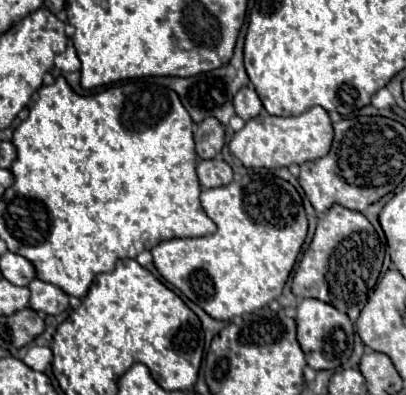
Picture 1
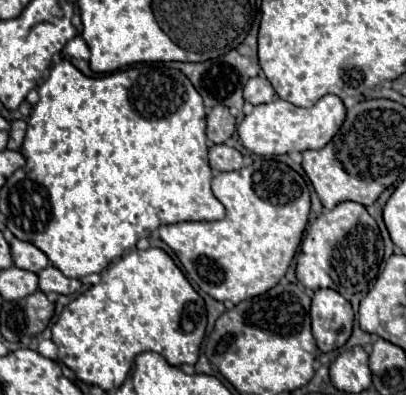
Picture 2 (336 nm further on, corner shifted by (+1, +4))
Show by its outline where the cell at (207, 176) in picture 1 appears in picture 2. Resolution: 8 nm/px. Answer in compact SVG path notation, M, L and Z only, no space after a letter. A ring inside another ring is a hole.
M213 145L209 149L209 165L213 171L239 171L243 167L243 157L233 147Z

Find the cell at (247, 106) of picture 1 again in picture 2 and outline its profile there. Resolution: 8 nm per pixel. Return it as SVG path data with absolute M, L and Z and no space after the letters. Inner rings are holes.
M257 75L253 79L247 81L245 89L243 89L243 99L249 101L251 105L261 105L261 103L271 103L275 101L275 91L271 87L271 83L263 77L263 75Z

